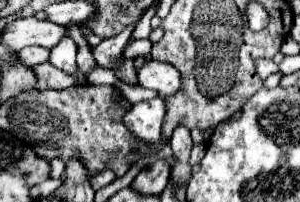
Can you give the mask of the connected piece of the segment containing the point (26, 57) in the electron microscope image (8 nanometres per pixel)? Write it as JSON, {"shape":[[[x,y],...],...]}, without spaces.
{"shape":[[[26,47],[18,55],[26,65],[38,65],[38,63],[44,63],[44,61],[50,59],[50,49],[46,49],[46,47]]]}

